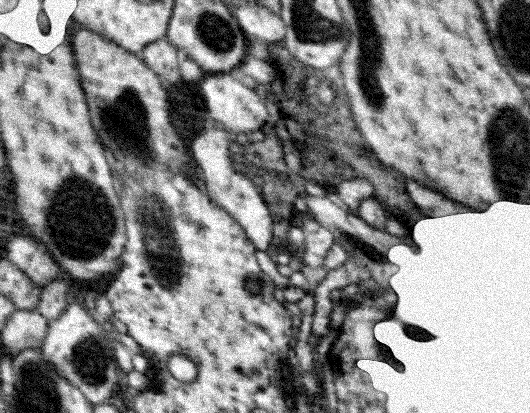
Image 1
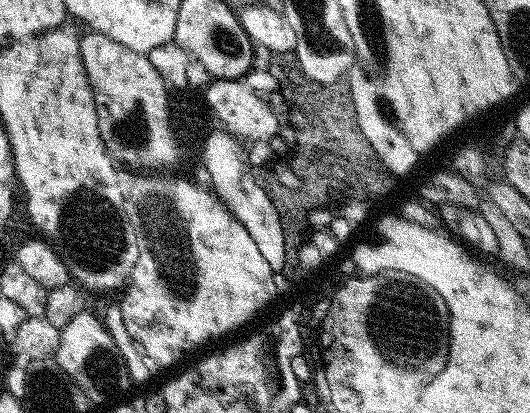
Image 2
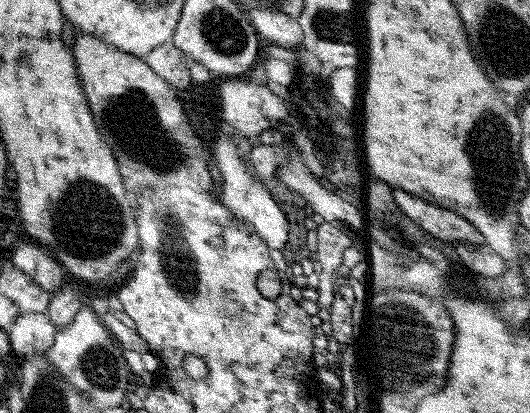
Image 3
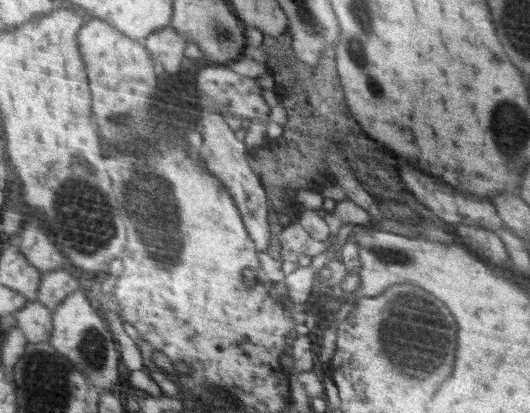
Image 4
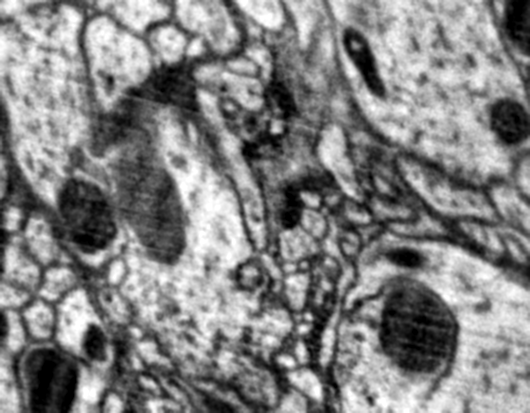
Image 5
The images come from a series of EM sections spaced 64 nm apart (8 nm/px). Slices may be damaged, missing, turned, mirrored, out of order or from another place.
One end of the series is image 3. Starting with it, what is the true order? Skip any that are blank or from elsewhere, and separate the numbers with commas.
3, 1, 2, 4, 5

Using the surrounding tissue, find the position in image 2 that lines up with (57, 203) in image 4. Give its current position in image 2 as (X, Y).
(65, 215)

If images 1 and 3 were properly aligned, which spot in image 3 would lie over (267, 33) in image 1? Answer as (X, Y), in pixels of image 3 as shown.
(285, 32)

